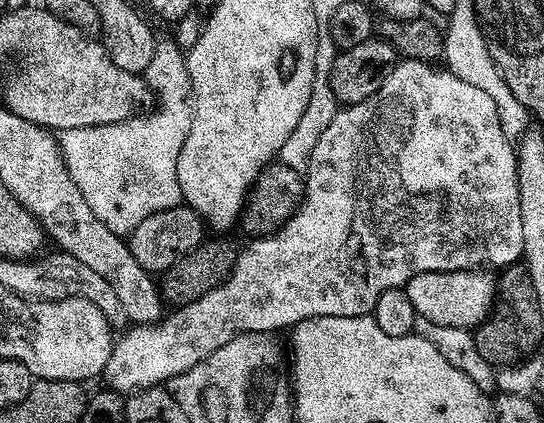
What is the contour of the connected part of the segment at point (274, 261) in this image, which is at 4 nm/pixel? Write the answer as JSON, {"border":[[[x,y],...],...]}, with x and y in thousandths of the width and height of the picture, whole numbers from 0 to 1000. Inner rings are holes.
{"border":[[[735,142],[726,165],[700,196],[697,213],[678,234],[664,243],[632,248],[612,272],[612,291],[597,300],[583,348],[575,348],[575,366],[568,376],[568,395],[561,411],[557,470],[542,506],[524,525],[507,551],[491,560],[471,560],[456,567],[439,591],[439,610],[428,641],[392,688],[349,712],[346,721],[331,721],[320,735],[285,761],[283,768],[243,766],[224,790],[226,797],[204,818],[200,858],[193,858],[186,884],[188,898],[197,898],[195,917],[213,929],[239,934],[256,922],[278,920],[285,910],[314,903],[320,891],[353,872],[369,849],[392,839],[414,811],[447,787],[489,787],[506,792],[511,778],[526,780],[553,766],[561,754],[577,749],[671,749],[688,733],[695,702],[717,681],[739,683],[759,650],[774,650],[781,641],[847,641],[849,636],[886,636],[890,631],[930,631],[949,624],[961,605],[965,553],[958,527],[958,461],[950,395],[954,376],[941,326],[921,310],[921,281],[914,272],[914,253],[906,234],[884,215],[884,206],[869,206],[855,196],[855,187],[840,187],[820,163],[800,149],[783,144]]]}

